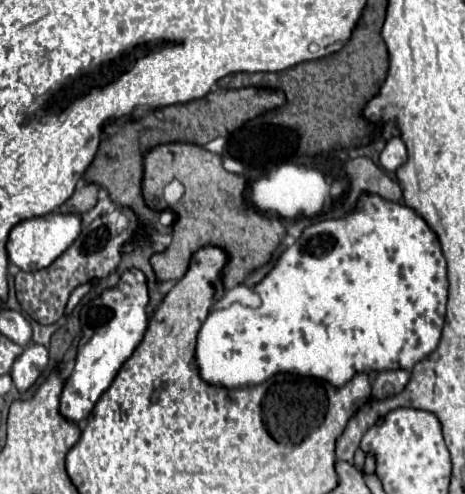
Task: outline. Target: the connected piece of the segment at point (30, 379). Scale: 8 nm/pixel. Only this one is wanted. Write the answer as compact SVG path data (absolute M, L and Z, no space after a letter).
M29 343L23 349L23 353L15 359L11 369L15 387L19 391L27 391L37 381L37 377L43 373L45 367L47 367L47 349L43 345Z

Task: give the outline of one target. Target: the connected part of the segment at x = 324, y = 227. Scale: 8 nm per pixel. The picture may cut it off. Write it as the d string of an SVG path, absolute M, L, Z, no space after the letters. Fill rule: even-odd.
M363 195L359 199L359 207L349 213L343 219L327 219L321 223L315 223L307 227L301 235L301 239L291 245L275 263L273 271L255 287L255 291L261 295L261 307L249 309L239 303L227 307L227 309L213 309L203 323L199 337L197 337L197 349L195 349L195 365L199 367L201 377L207 383L223 385L223 387L245 387L245 385L257 385L269 379L275 373L297 373L297 375L309 375L317 379L325 379L333 383L335 387L345 385L355 373L365 371L385 371L385 369L413 369L413 365L425 355L429 355L439 339L441 329L445 323L445 303L447 303L447 269L445 259L441 255L441 247L437 241L437 235L427 227L427 223L407 205L403 203L391 203L377 195Z

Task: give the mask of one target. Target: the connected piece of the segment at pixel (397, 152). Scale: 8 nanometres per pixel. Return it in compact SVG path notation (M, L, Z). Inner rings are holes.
M393 137L385 145L385 149L383 149L381 157L379 157L379 163L381 163L381 167L385 171L397 171L405 161L407 161L407 147L399 137Z

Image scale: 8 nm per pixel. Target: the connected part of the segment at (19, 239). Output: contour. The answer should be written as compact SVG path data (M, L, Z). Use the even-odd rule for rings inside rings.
M55 211L47 217L33 217L25 219L19 225L13 227L7 241L7 255L9 261L15 263L23 271L39 271L49 267L67 247L75 243L75 239L81 235L81 217L77 213L61 213Z

